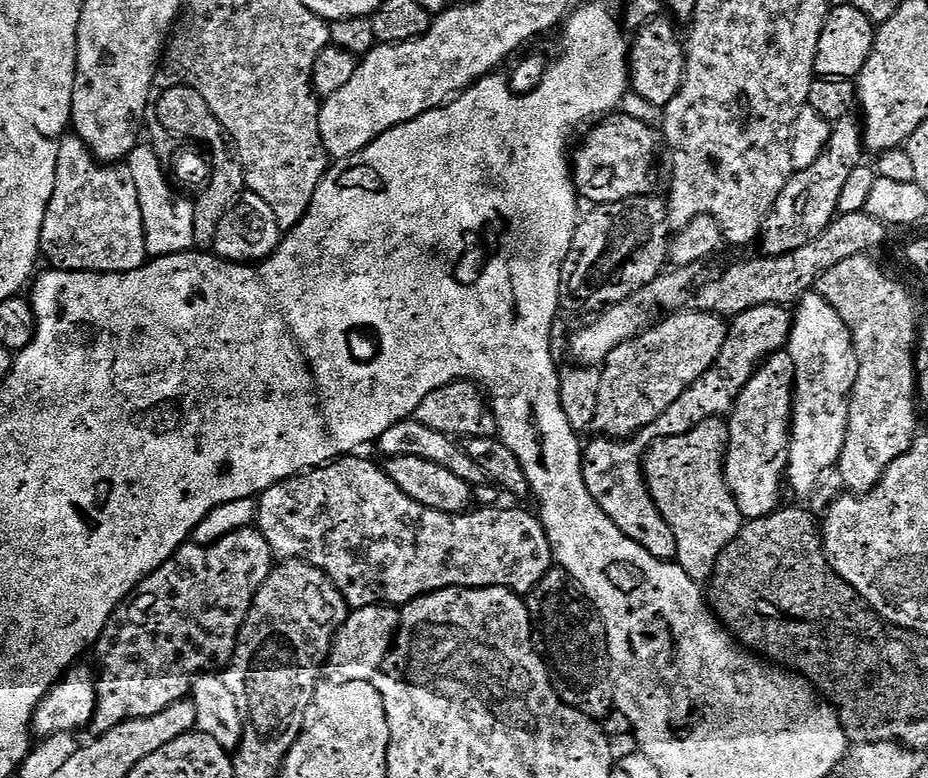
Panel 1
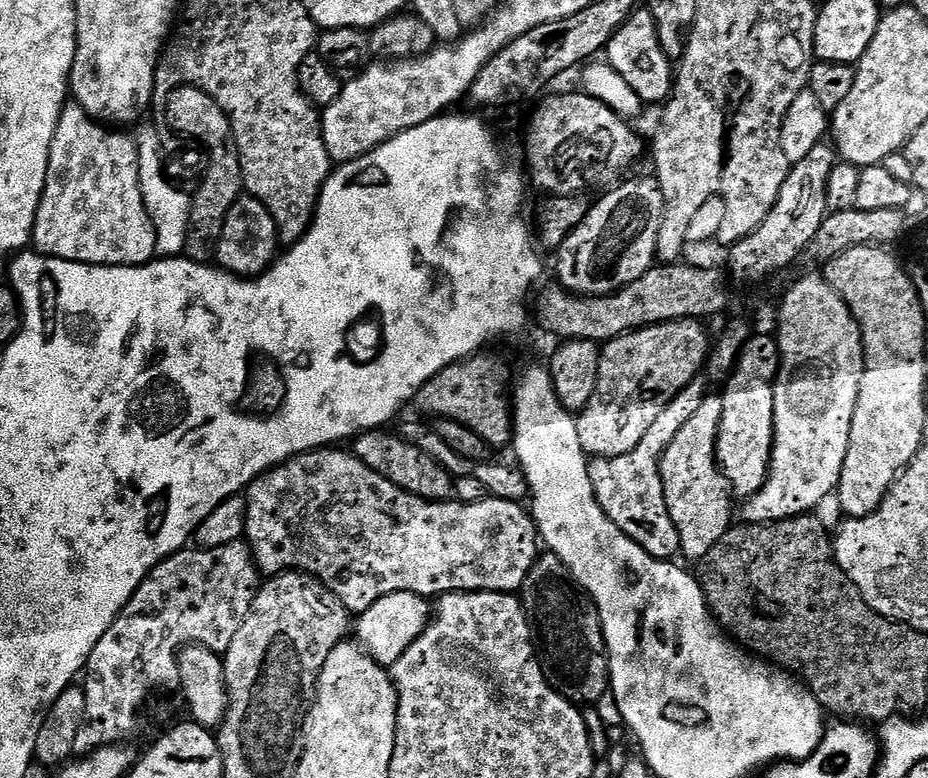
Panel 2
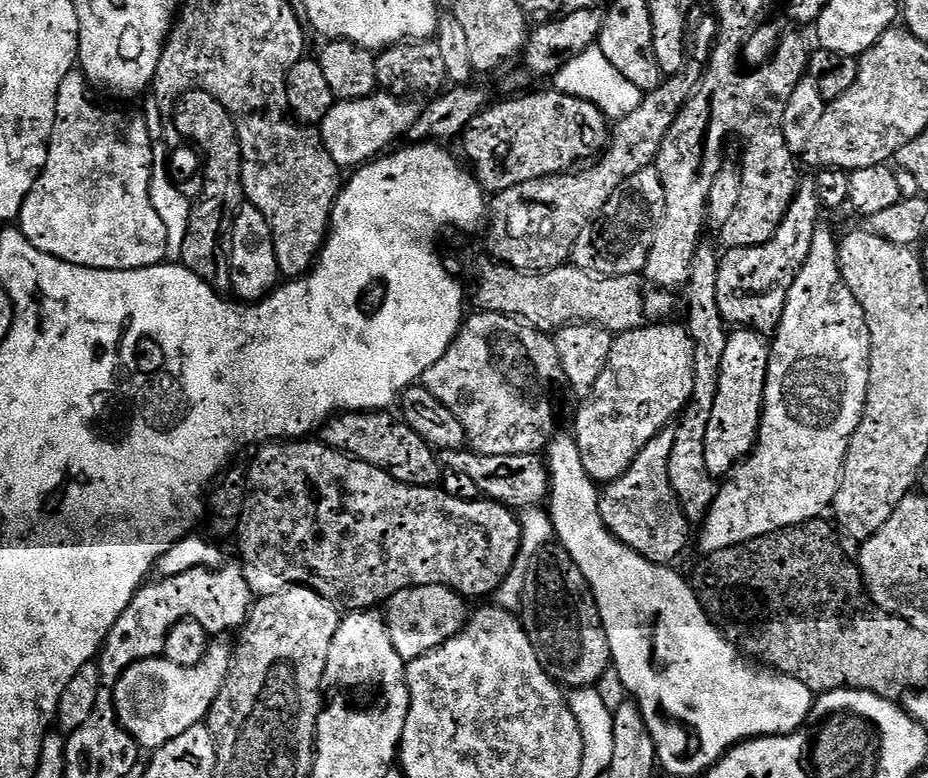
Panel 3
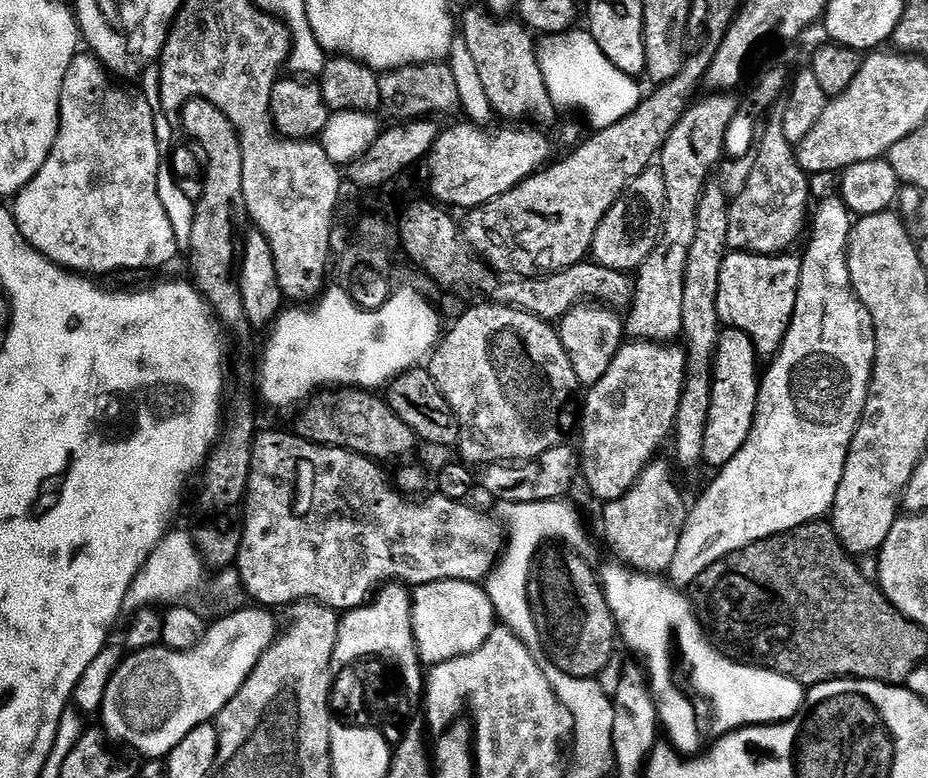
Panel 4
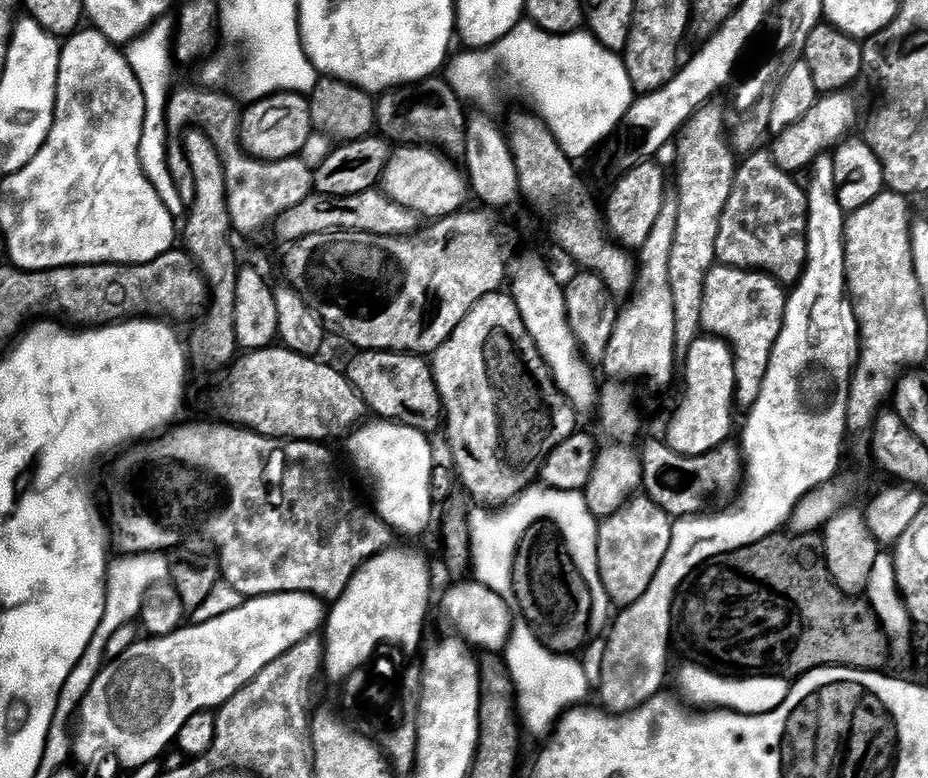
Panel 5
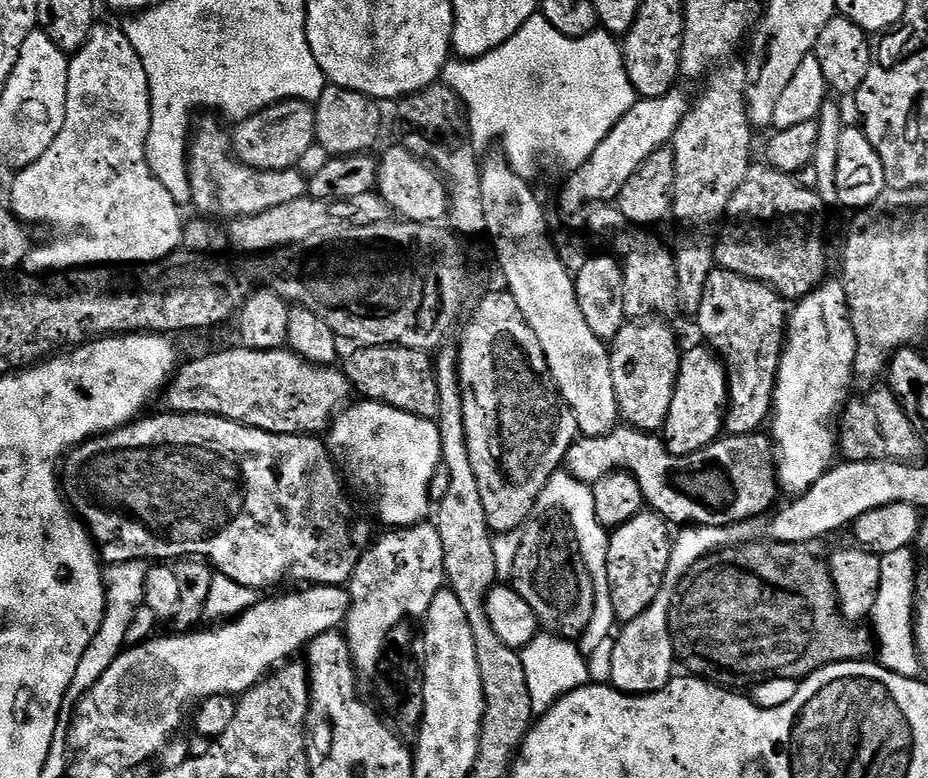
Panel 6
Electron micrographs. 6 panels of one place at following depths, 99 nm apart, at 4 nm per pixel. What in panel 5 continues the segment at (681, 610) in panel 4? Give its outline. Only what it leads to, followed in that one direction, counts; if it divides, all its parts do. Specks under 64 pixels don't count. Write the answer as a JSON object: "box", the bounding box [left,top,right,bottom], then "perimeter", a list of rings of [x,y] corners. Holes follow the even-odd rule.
{"box":[680,662,790,716],"perimeter":[[[695,662],[686,664],[688,665],[680,672],[680,688],[684,691],[685,696],[683,699],[689,705],[697,704],[700,707],[697,709],[700,710],[727,710],[729,712],[740,712],[744,716],[761,716],[782,707],[790,691],[789,681],[779,676],[748,674],[743,678],[737,678],[732,674],[705,670]],[[735,678],[740,680],[735,680]]]}

